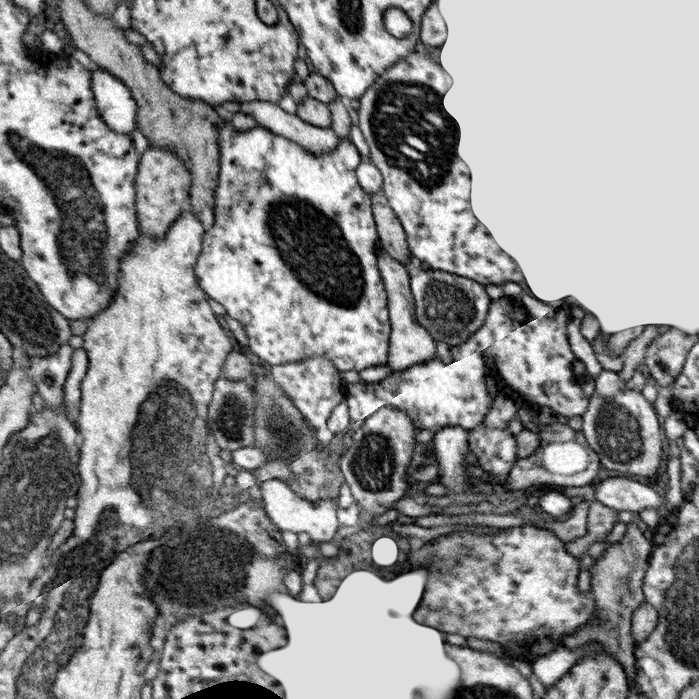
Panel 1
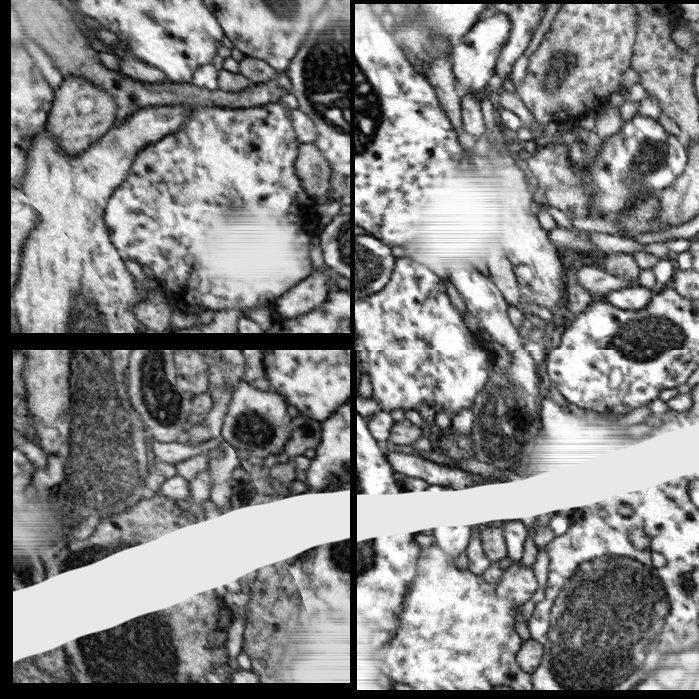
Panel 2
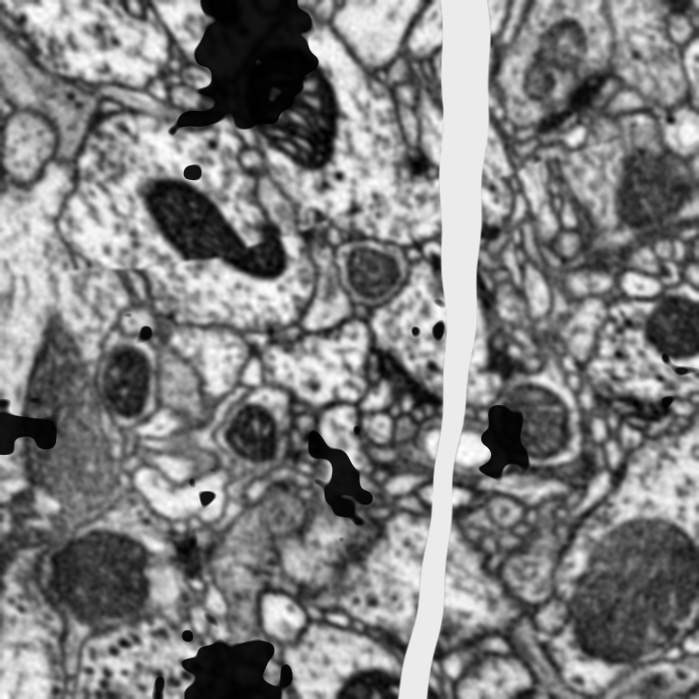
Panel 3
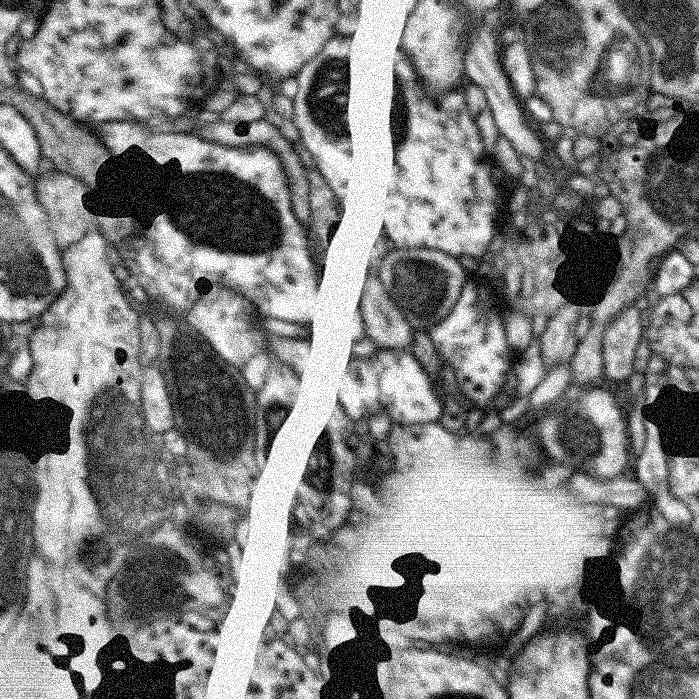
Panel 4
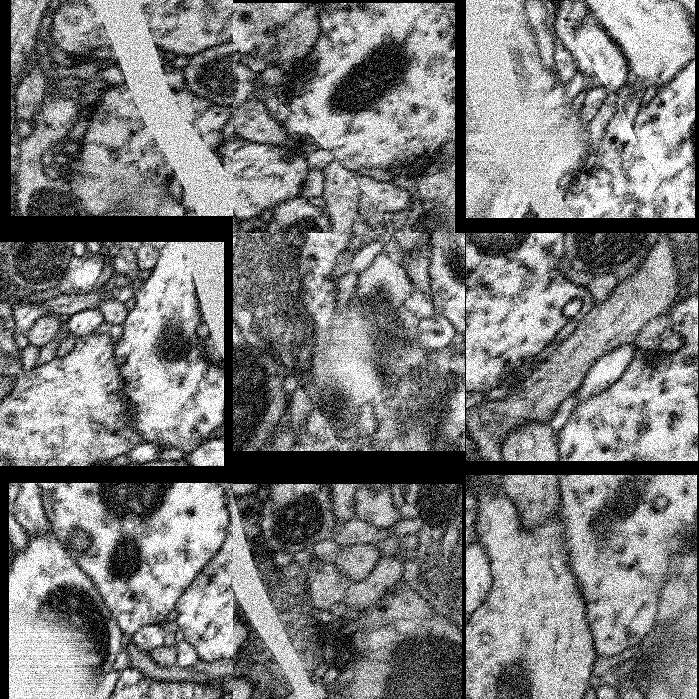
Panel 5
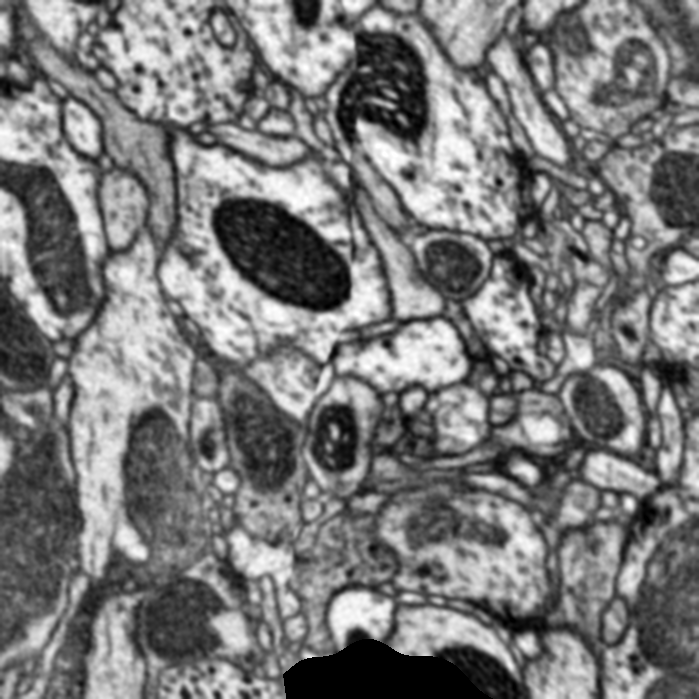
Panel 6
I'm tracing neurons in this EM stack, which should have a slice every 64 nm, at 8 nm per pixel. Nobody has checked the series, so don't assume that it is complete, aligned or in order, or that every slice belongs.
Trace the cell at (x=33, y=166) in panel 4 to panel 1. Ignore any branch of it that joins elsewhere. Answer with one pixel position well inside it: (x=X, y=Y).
(x=118, y=103)

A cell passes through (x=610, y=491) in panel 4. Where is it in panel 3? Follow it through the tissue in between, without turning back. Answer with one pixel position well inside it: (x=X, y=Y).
(x=534, y=488)

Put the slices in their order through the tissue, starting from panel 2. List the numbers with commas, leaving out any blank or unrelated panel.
2, 5, 3, 1, 6, 4

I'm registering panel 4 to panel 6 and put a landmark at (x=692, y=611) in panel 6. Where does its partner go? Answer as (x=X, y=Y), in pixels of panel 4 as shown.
(x=682, y=603)

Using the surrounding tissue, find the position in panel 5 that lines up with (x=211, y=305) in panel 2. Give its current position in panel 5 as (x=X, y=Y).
(x=379, y=164)

